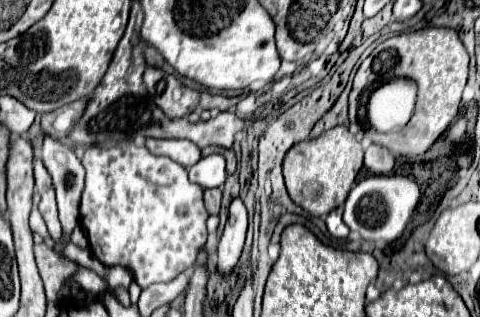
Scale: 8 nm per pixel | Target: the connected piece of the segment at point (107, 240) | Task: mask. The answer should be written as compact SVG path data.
M120 141L114 147L92 145L82 157L86 169L86 189L80 205L80 225L88 233L88 245L96 259L104 265L122 265L132 271L134 281L144 289L158 281L172 281L182 271L196 265L198 253L206 245L208 211L202 203L202 187L190 183L188 171L168 159L150 153L144 145L136 147L132 141Z

